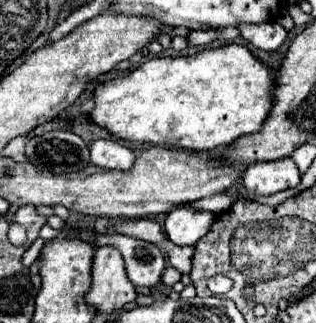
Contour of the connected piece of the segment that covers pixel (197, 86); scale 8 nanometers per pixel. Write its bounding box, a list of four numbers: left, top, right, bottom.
[89,44,271,152]

